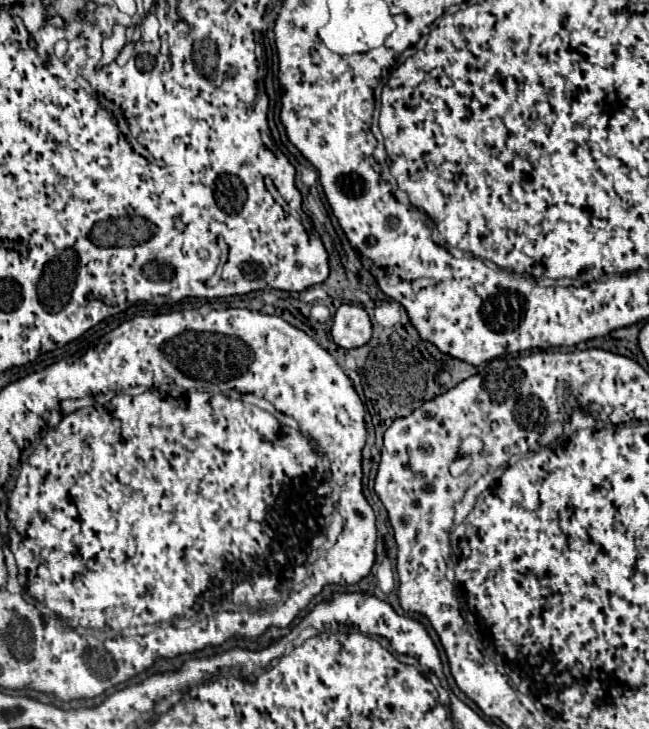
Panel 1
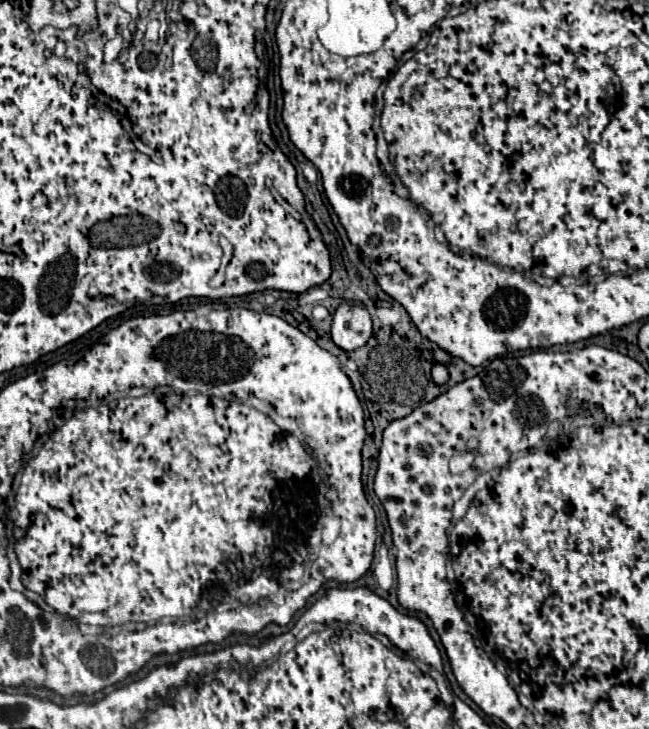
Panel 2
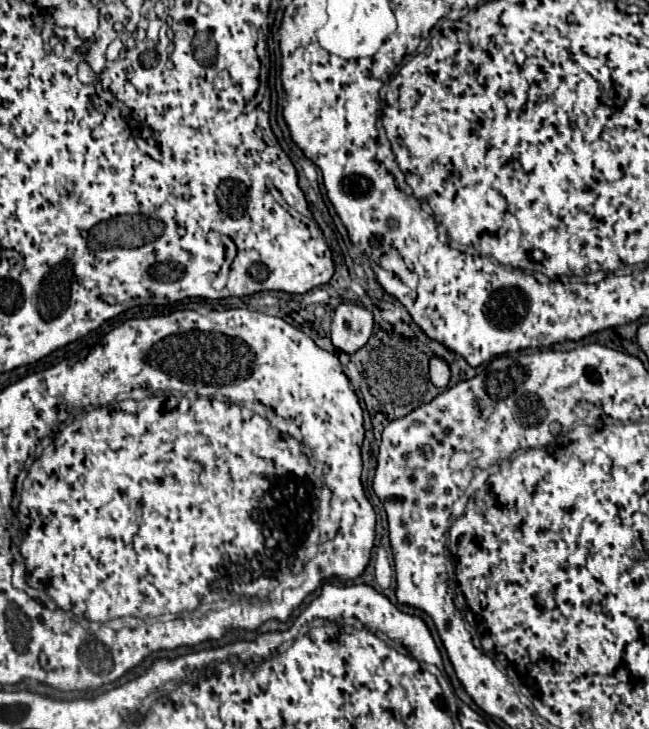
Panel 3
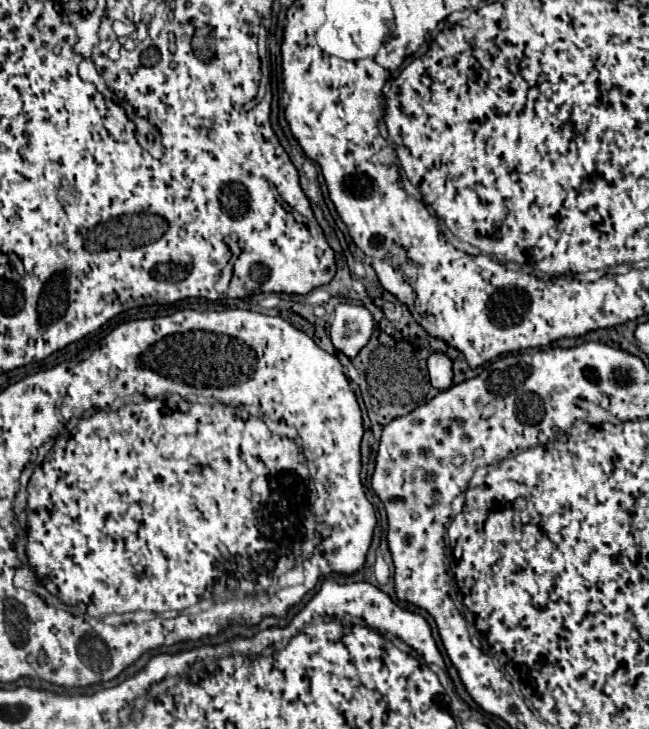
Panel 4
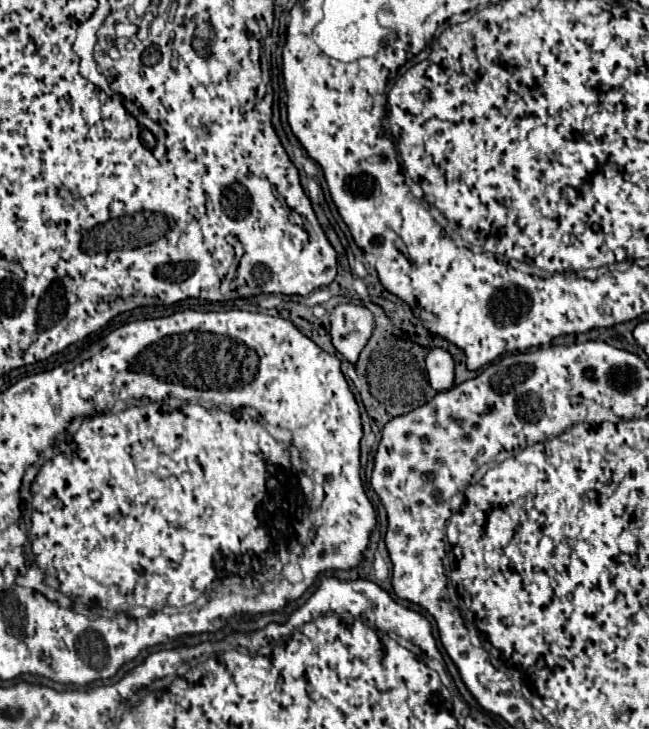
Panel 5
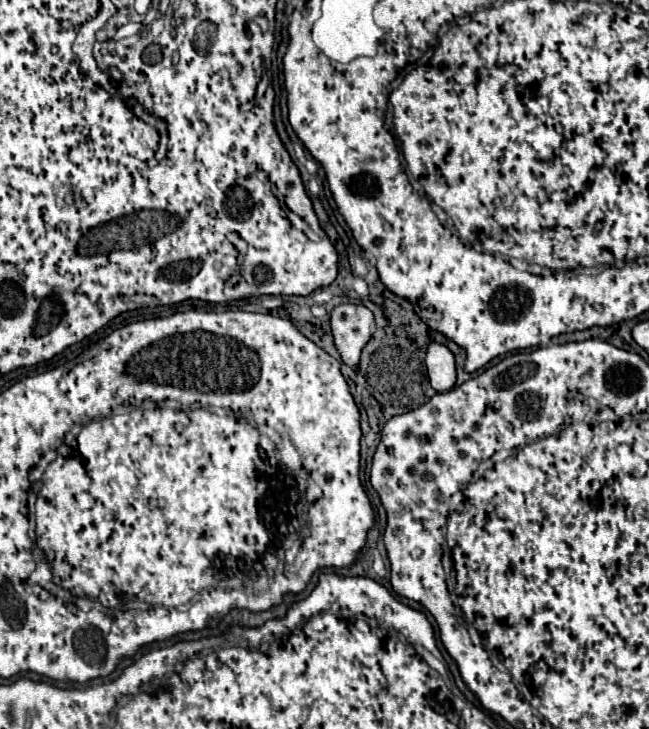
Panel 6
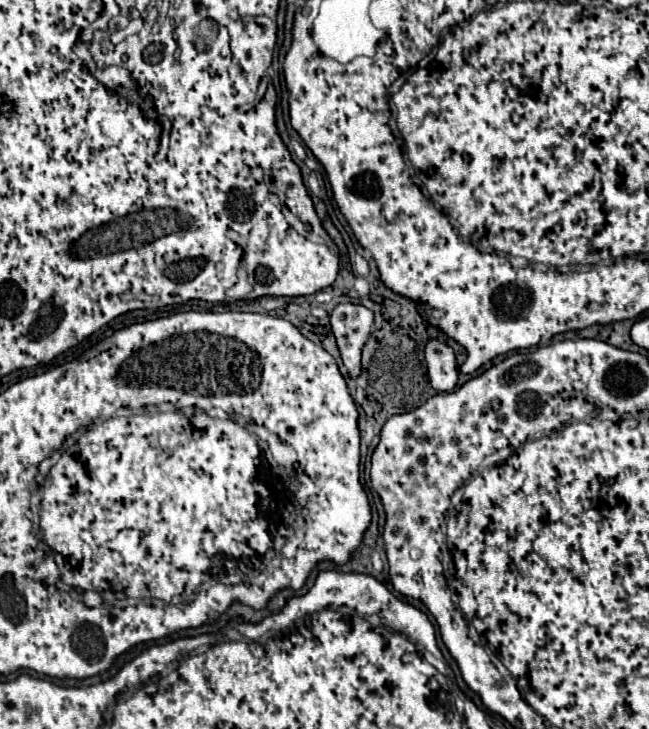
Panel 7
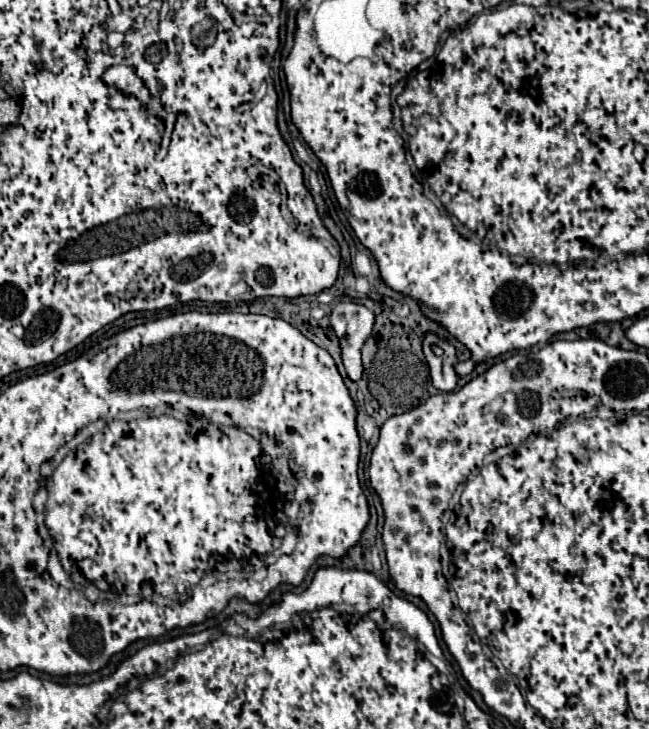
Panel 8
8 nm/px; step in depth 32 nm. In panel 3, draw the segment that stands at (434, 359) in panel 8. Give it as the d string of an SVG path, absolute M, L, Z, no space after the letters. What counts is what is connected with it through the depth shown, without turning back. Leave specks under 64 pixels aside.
M432 360L430 362L430 378L432 384L438 388L446 388L450 382L450 368L444 360Z

